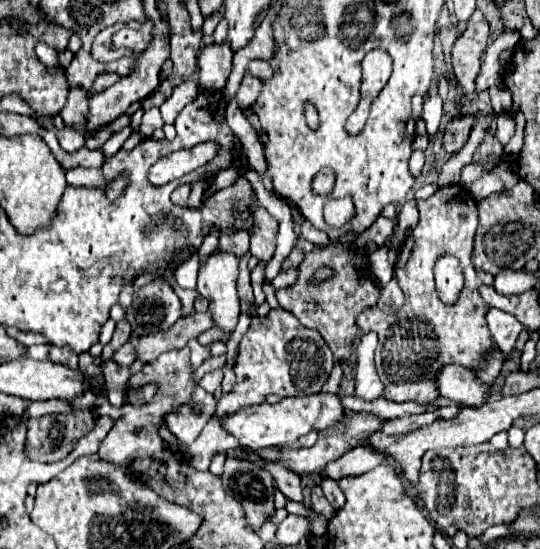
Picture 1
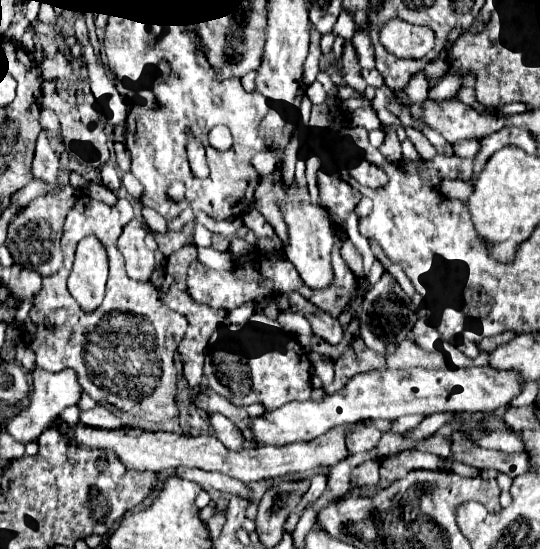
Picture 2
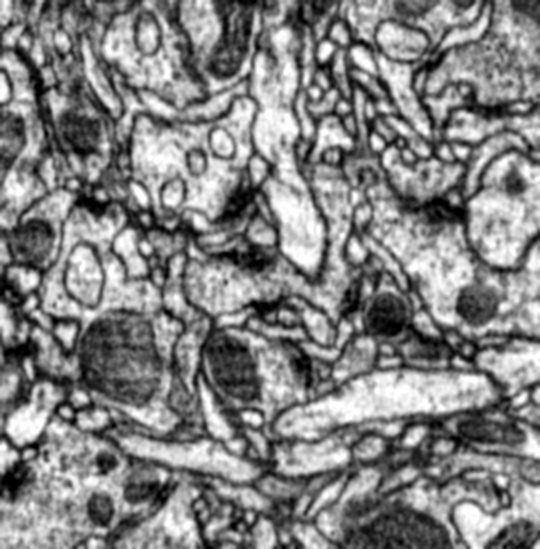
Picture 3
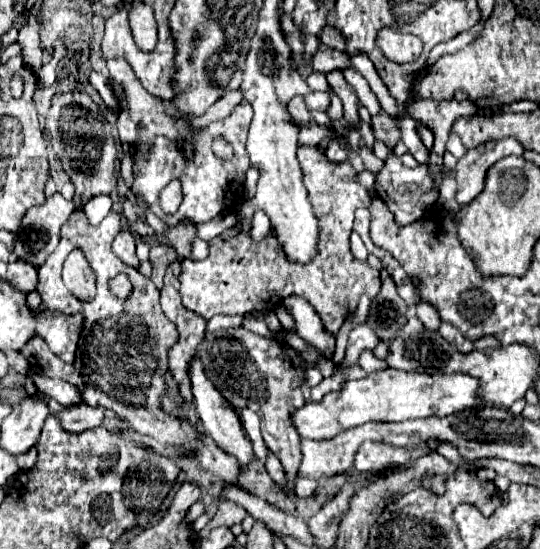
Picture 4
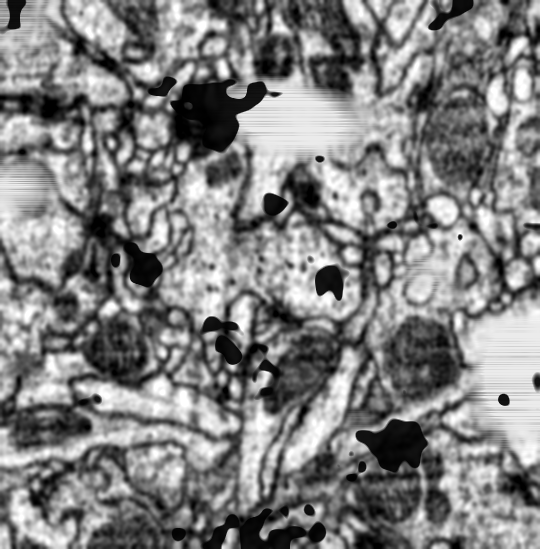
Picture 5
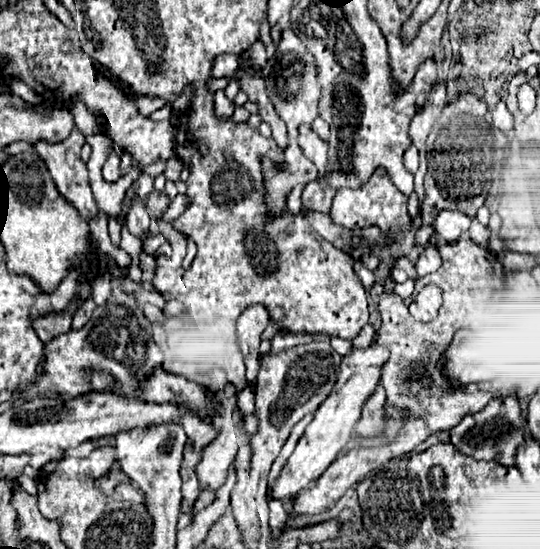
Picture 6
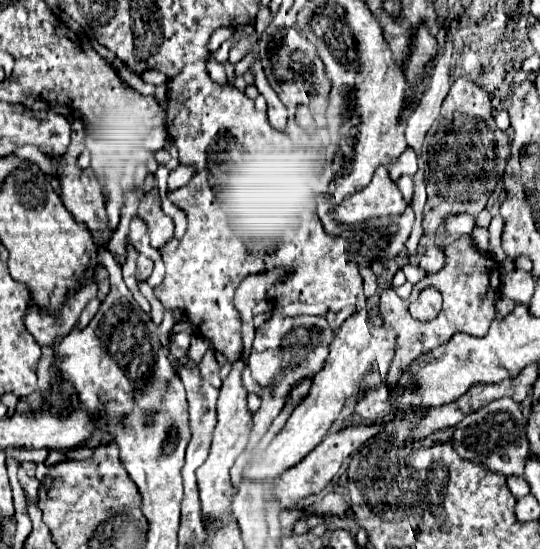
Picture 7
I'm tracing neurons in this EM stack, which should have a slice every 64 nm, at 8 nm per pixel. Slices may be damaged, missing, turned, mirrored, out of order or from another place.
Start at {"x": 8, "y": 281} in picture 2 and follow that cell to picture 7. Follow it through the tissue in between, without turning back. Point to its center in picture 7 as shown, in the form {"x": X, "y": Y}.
{"x": 518, "y": 285}

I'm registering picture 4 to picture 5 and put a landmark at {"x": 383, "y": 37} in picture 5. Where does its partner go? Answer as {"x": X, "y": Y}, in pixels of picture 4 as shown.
{"x": 156, "y": 37}

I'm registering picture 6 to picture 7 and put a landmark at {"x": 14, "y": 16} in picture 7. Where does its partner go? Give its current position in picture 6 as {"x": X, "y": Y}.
{"x": 13, "y": 15}

